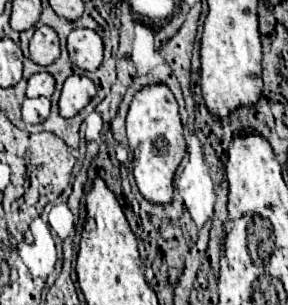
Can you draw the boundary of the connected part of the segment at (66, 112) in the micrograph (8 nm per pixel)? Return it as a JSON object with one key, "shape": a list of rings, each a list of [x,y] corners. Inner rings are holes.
{"shape":[[[70,76],[64,82],[60,96],[60,114],[64,118],[76,116],[96,96],[96,86],[88,76]]]}

